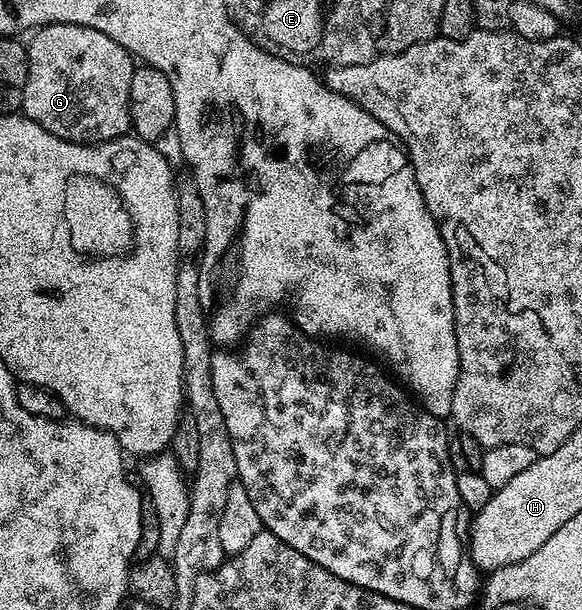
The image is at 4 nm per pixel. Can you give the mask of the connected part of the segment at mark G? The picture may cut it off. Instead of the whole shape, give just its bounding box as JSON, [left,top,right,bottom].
[20,22,136,144]

